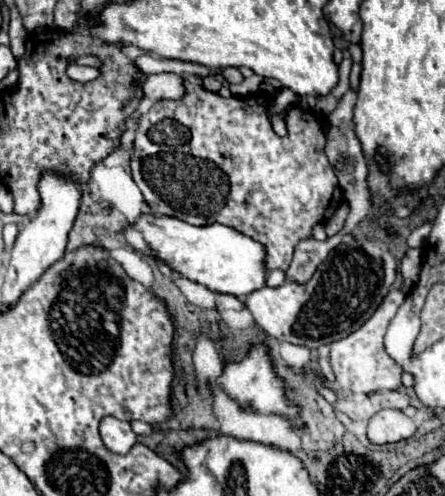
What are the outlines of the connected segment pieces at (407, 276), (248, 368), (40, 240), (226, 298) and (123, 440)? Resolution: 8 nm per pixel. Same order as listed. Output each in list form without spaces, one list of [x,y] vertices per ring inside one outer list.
[[[409,249],[405,253],[405,257],[401,259],[401,275],[403,275],[403,283],[401,283],[401,291],[409,293],[413,289],[413,285],[417,285],[417,277],[421,271],[421,261],[423,255],[417,253],[417,249]]]
[[[255,345],[243,361],[227,363],[223,367],[223,373],[217,379],[217,383],[229,397],[233,397],[235,401],[239,401],[243,405],[249,405],[257,413],[281,415],[281,417],[295,417],[297,415],[297,407],[291,407],[289,401],[285,399],[283,381],[279,377],[275,377],[275,371],[273,371],[273,365],[269,359],[269,351],[265,345]]]
[[[45,173],[39,181],[39,193],[41,193],[41,209],[19,231],[11,257],[9,257],[5,283],[3,283],[1,311],[11,309],[19,301],[19,297],[65,253],[67,233],[73,227],[73,221],[79,209],[79,199],[81,199],[79,185],[65,177],[57,177],[55,173]]]
[[[217,295],[215,307],[217,307],[217,311],[223,311],[223,309],[243,309],[243,301],[239,301],[233,295]]]
[[[105,417],[99,425],[99,433],[105,447],[117,455],[127,455],[131,447],[137,443],[137,435],[133,433],[131,425],[115,417]]]

